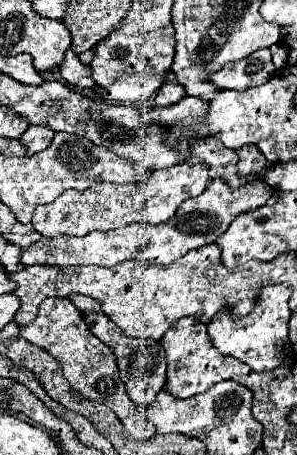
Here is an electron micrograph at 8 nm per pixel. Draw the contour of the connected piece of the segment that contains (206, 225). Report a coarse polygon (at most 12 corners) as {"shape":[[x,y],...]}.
{"shape":[[209,181],[157,225],[83,237],[41,237],[25,267],[165,267],[213,243],[235,215],[265,205],[273,187]]}

